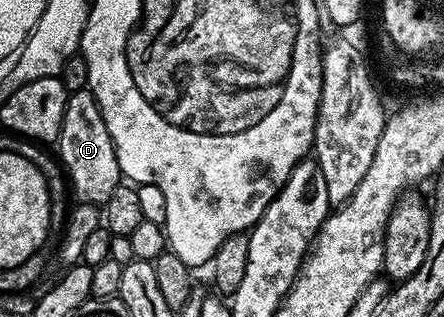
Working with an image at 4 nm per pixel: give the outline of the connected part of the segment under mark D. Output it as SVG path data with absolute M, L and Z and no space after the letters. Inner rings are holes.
M91 91L68 94L58 147L57 158L67 176L70 194L81 203L107 203L109 197L113 197L113 189L120 187L121 176L113 137L109 137L109 129L105 129L105 117L101 117L101 109Z

